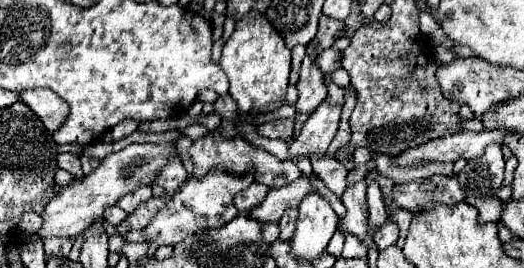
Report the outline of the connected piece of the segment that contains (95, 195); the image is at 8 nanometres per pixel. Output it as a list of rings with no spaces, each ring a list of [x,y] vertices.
[[[135,143],[135,145],[127,145],[125,149],[107,155],[101,165],[97,169],[93,169],[89,175],[85,175],[83,179],[75,179],[71,185],[61,187],[61,191],[51,197],[51,201],[45,205],[41,217],[43,217],[43,225],[37,233],[39,239],[45,237],[77,237],[81,231],[85,231],[93,221],[101,219],[105,209],[115,205],[123,195],[135,191],[139,185],[151,185],[155,181],[155,173],[159,173],[159,169],[163,169],[163,165],[167,165],[167,157],[171,157],[171,153],[175,153],[175,157],[179,157],[181,161],[181,153],[177,149],[171,149],[171,143]]]

